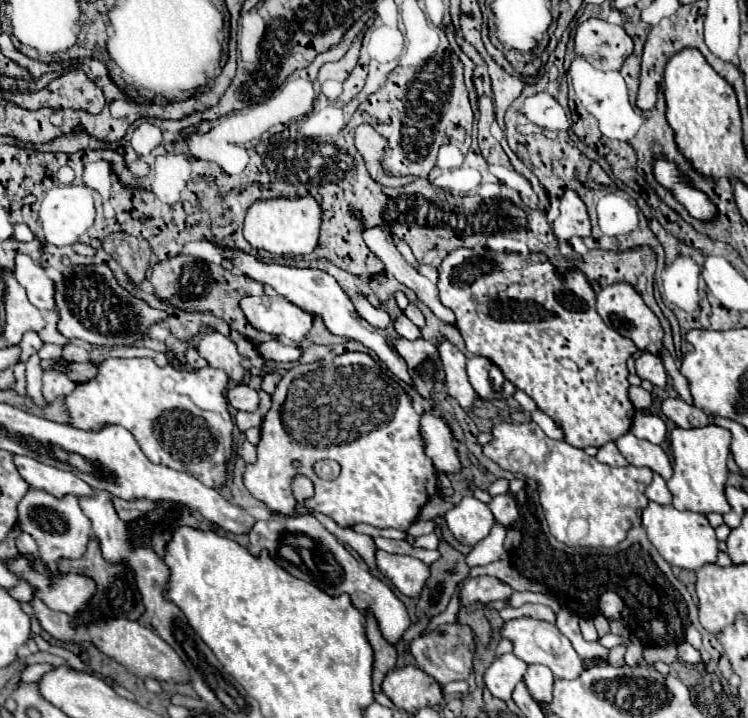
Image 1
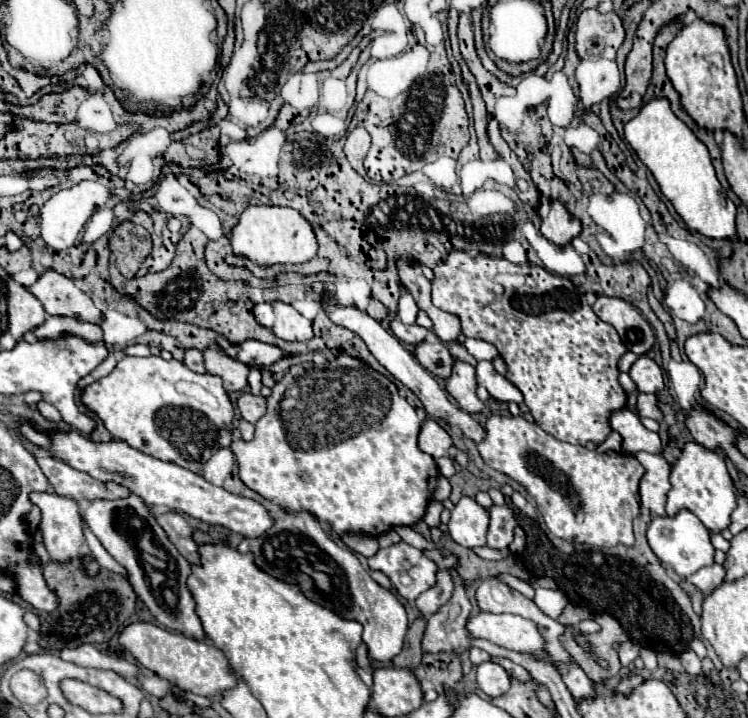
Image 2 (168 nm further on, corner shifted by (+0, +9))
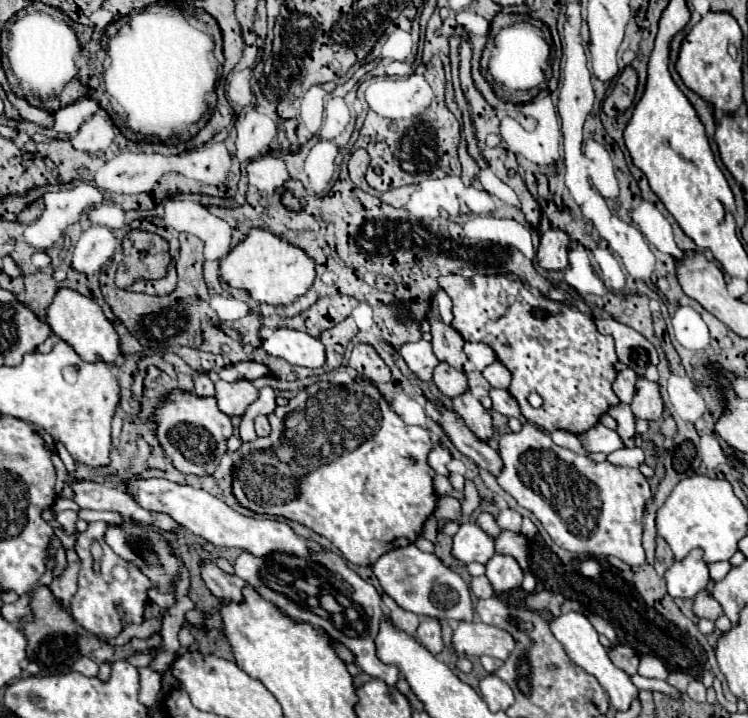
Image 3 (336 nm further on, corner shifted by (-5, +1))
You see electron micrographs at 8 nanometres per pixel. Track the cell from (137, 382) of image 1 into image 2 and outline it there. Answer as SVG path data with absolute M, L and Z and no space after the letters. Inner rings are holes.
M159 355L121 357L107 377L83 389L81 403L115 439L123 439L143 453L177 463L193 473L203 473L211 447L215 453L231 445L235 413L223 381L211 373L195 373L177 359L165 361Z

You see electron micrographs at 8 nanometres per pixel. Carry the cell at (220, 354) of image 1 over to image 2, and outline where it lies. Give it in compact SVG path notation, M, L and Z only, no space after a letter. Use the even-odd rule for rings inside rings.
M217 343L209 345L205 351L205 367L209 373L219 375L223 379L223 385L227 391L241 393L247 389L247 373L249 367L235 357L229 357Z

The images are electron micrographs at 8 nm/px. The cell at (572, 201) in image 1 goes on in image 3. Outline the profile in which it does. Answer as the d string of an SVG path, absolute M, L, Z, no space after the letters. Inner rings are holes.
M548 229L540 237L540 247L536 251L538 265L546 271L562 271L568 267L568 235L560 229Z

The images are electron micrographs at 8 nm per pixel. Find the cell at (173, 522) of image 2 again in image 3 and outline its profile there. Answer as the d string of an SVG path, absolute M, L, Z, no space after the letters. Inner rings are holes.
M204 563L202 565L202 579L206 583L206 587L222 601L234 601L240 603L242 597L242 589L248 587L248 583L244 583L244 579L236 577L236 575L228 575L224 571L220 571L216 567L216 563Z

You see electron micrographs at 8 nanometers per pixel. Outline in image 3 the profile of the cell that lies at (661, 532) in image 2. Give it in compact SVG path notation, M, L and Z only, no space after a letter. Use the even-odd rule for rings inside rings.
M692 551L692 555L684 559L684 563L674 561L674 565L666 571L664 579L668 583L668 595L674 599L690 599L710 581L708 567L704 567L700 551Z

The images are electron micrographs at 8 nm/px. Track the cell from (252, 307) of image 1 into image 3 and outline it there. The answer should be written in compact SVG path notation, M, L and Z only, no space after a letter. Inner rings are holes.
M292 329L272 331L272 335L264 341L264 351L272 357L288 361L290 365L308 369L318 369L326 363L324 345L320 343L320 339Z

